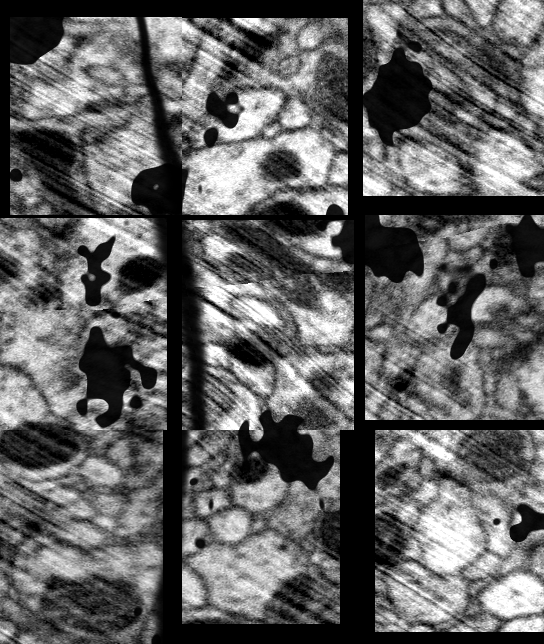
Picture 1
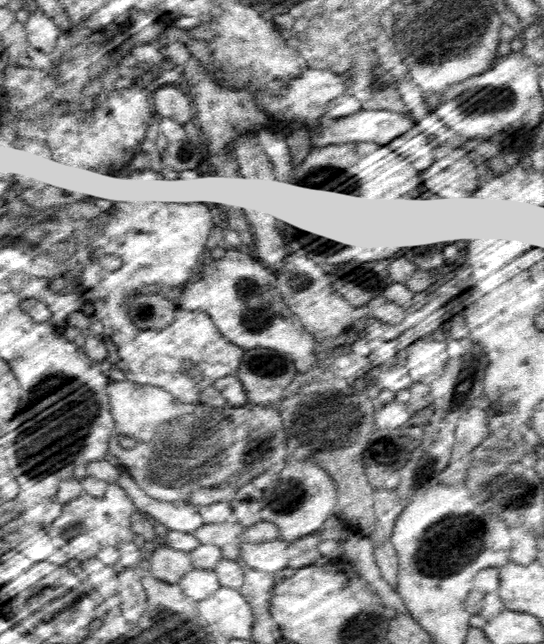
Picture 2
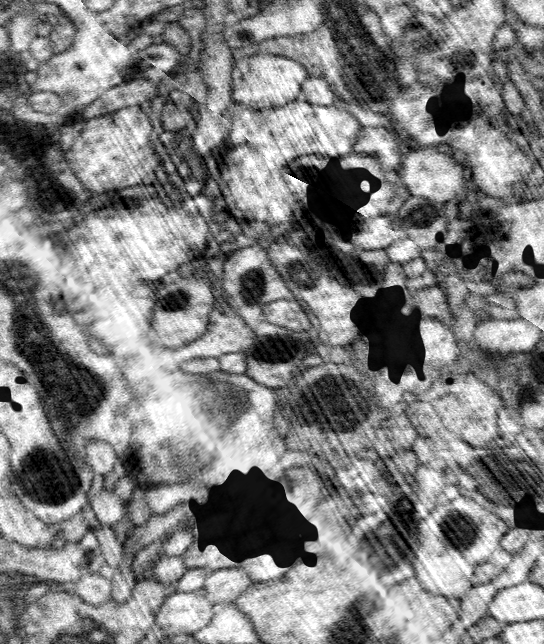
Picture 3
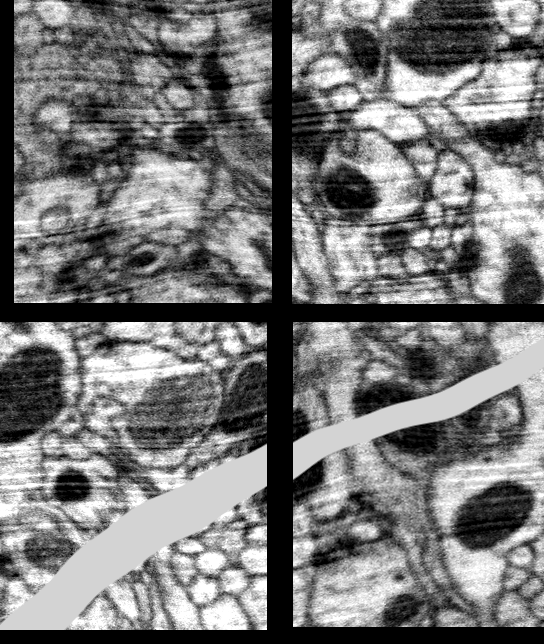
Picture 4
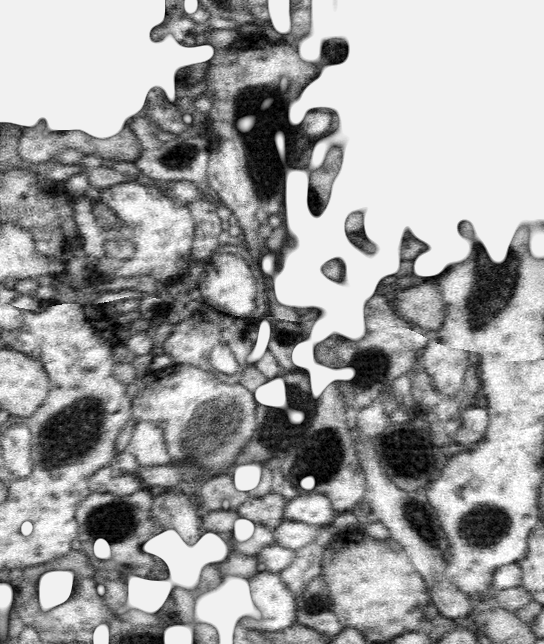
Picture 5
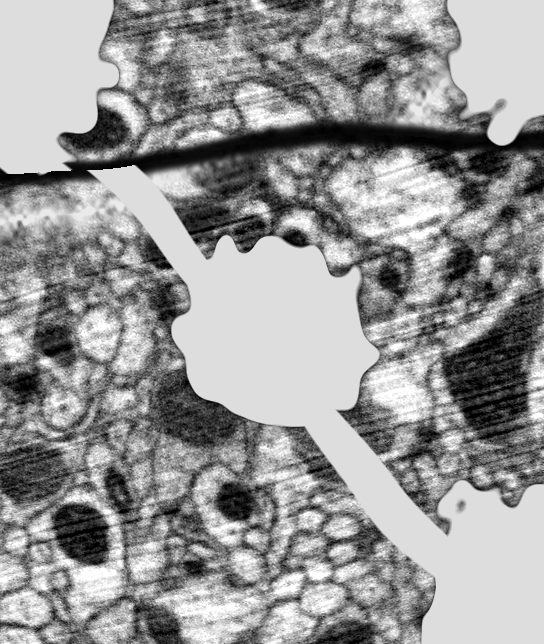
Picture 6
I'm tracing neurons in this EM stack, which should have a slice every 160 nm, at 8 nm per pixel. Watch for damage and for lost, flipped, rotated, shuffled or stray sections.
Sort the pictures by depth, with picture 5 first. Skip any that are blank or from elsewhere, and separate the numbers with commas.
5, 4, 2, 6, 3, 1

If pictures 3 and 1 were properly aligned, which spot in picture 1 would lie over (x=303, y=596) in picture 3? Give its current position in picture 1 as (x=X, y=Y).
(x=261, y=563)

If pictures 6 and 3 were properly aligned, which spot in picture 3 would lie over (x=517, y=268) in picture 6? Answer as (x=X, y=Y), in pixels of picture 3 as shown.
(x=46, y=300)

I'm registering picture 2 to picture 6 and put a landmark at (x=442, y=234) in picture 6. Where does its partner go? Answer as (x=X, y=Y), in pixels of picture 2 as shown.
(x=103, y=273)

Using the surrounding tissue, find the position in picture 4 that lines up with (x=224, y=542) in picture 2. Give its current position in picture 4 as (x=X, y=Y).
(x=221, y=548)

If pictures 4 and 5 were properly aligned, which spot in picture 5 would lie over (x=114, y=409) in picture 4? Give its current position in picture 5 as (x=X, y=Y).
(x=163, y=430)

